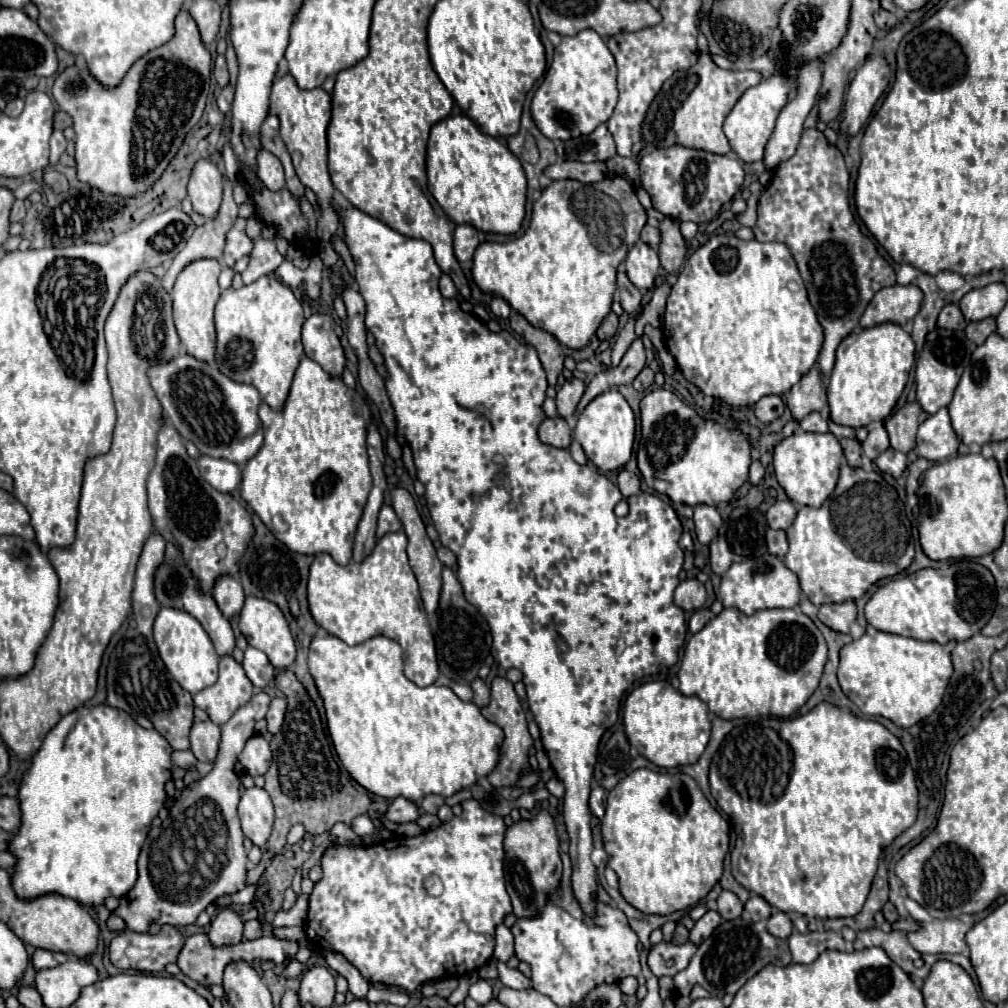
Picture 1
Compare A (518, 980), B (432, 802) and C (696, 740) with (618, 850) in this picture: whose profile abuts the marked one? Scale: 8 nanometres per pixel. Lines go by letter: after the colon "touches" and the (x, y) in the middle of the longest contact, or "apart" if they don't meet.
A: apart
B: apart
C: touches (669, 770)

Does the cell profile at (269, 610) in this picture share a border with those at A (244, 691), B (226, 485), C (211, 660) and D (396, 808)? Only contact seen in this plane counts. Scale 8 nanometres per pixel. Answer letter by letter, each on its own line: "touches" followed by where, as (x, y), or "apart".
A: apart
B: apart
C: apart
D: apart

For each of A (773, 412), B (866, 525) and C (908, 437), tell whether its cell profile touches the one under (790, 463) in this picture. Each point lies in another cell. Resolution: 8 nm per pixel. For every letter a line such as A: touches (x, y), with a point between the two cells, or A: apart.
A: apart
B: touches (829, 495)
C: apart

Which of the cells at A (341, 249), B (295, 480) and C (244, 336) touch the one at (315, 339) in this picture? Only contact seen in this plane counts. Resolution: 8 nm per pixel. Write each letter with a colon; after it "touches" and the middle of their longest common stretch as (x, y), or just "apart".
A: apart
B: touches (322, 367)
C: touches (301, 338)

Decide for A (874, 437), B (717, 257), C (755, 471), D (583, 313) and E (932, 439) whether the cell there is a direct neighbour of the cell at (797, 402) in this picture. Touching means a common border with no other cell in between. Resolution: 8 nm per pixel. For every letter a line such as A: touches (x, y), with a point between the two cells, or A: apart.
A: apart
B: touches (798, 381)
C: apart
D: apart
E: apart

